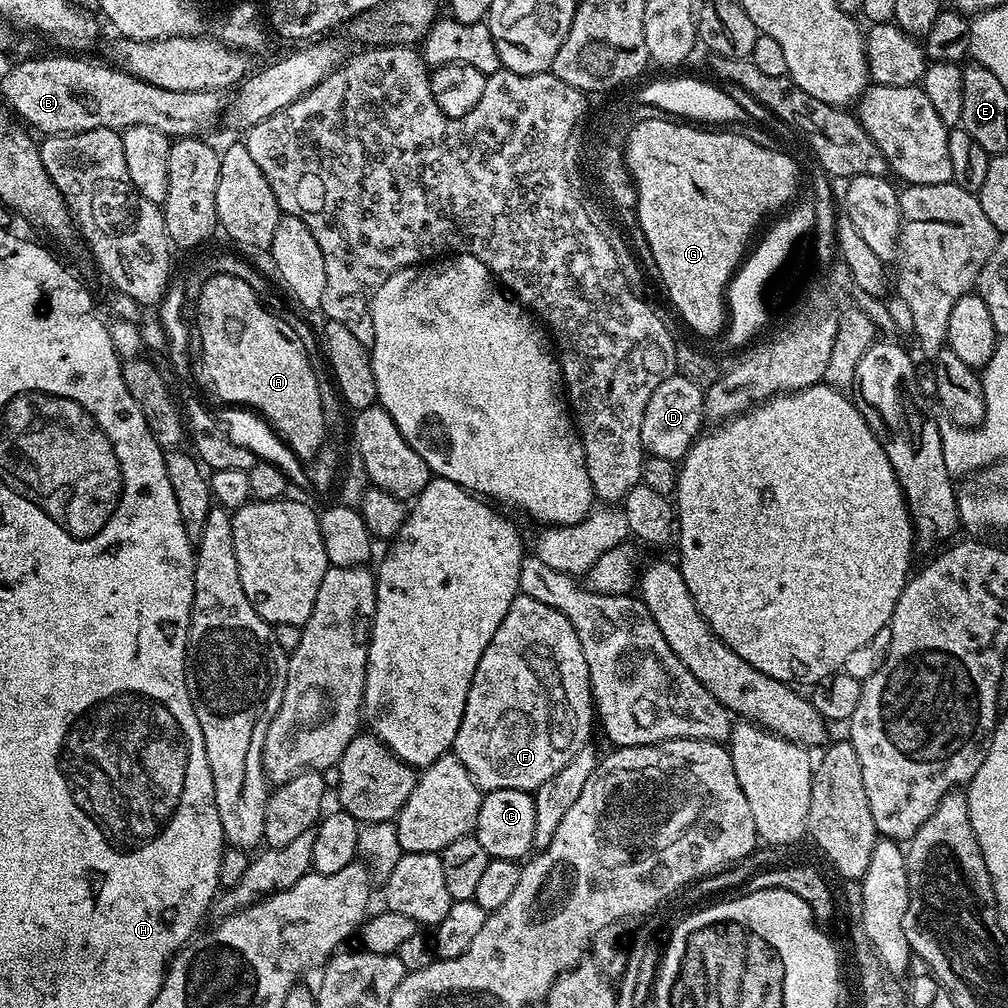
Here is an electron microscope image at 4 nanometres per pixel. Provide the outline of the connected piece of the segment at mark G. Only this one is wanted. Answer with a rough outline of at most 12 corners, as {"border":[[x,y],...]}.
{"border":[[672,118],[623,146],[636,220],[700,336],[796,164]]}

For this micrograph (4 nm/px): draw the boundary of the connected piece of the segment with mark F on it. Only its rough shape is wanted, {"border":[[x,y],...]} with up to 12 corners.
{"border":[[517,594],[451,751],[535,793],[594,728],[574,626]]}

